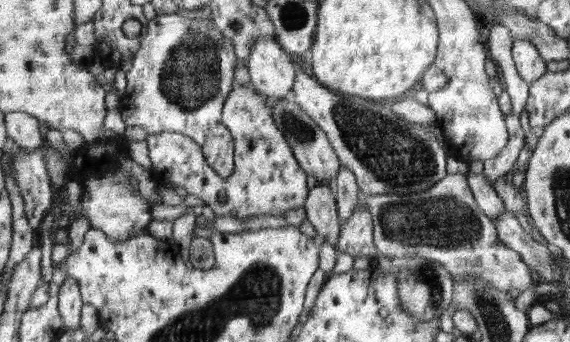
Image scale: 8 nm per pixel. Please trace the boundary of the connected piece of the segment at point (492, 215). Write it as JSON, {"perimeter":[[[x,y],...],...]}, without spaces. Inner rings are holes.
{"perimeter":[[[466,172],[465,177],[477,206],[490,220],[498,219],[505,209],[500,196],[496,194],[496,190],[484,179],[482,174]]]}

